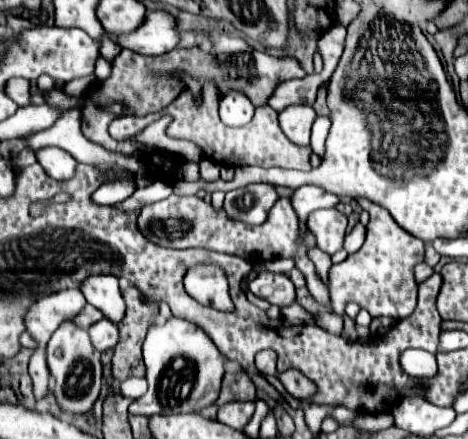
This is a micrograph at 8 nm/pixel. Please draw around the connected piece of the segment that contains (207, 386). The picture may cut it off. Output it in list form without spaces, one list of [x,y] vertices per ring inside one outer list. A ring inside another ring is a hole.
[[[182,318],[156,322],[150,326],[142,350],[148,390],[144,396],[130,404],[130,414],[186,414],[200,412],[202,408],[212,406],[216,402],[220,394],[220,382],[224,376],[224,362],[222,356],[218,356],[218,348],[214,346],[214,342],[196,324]],[[174,358],[186,358],[190,362],[182,370],[172,370]]]

